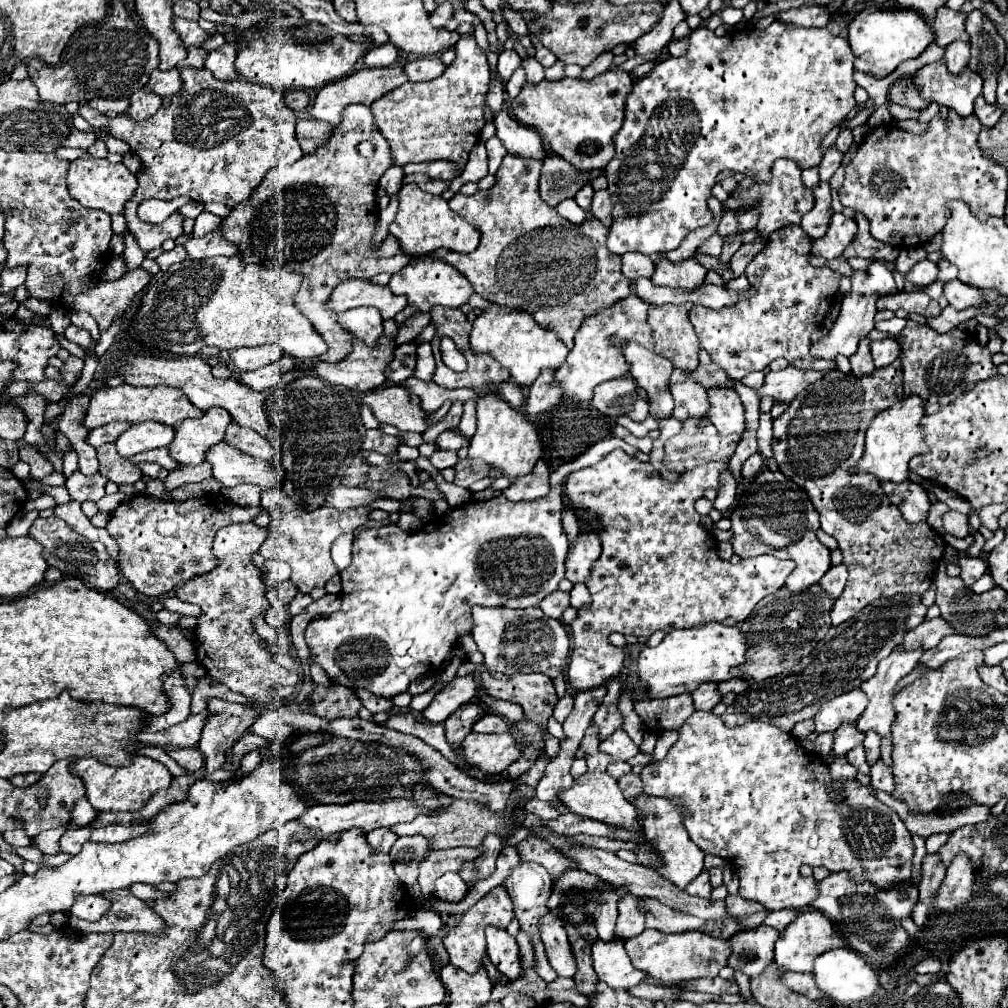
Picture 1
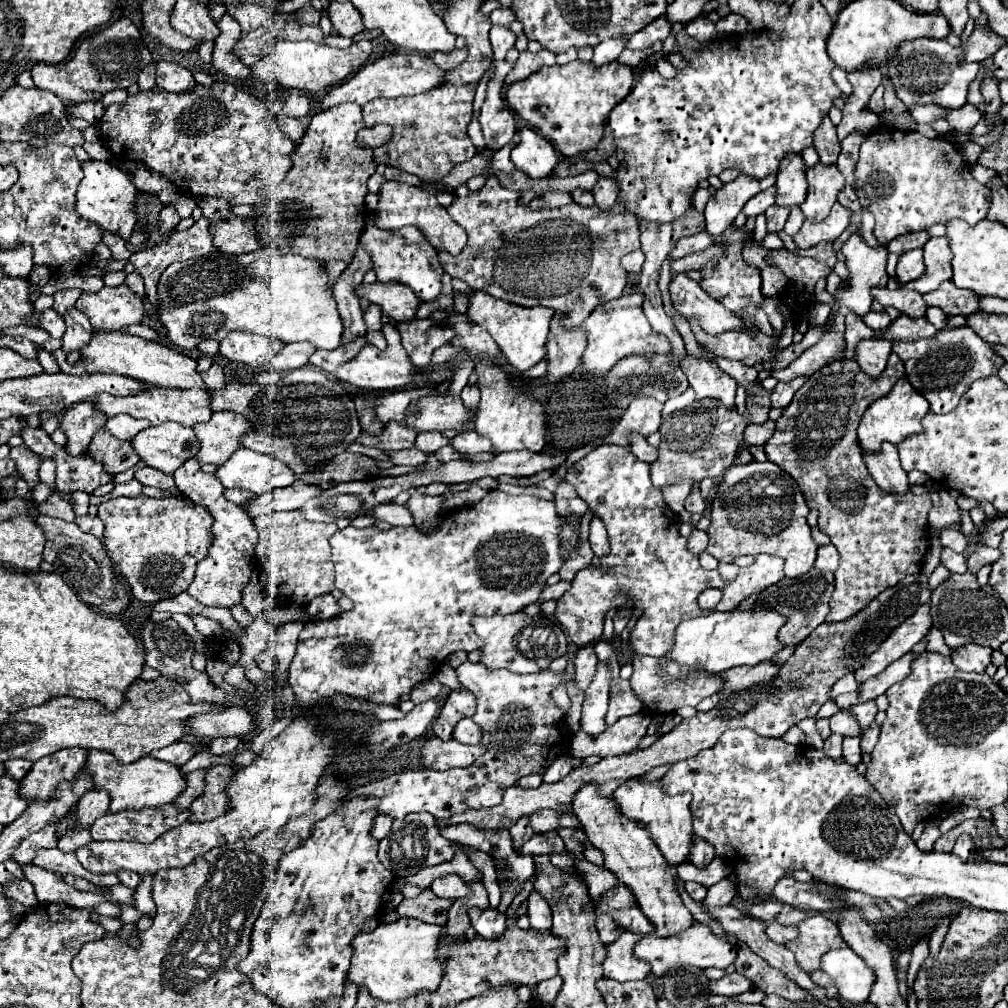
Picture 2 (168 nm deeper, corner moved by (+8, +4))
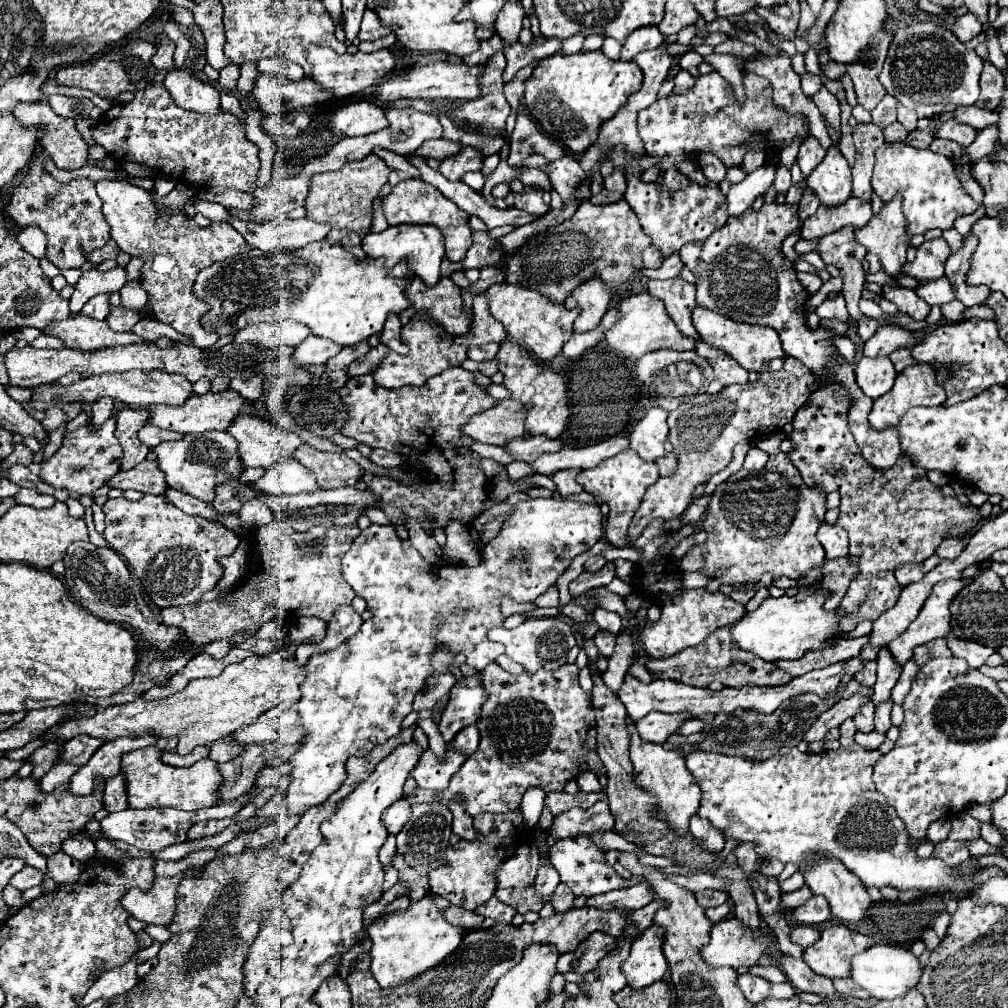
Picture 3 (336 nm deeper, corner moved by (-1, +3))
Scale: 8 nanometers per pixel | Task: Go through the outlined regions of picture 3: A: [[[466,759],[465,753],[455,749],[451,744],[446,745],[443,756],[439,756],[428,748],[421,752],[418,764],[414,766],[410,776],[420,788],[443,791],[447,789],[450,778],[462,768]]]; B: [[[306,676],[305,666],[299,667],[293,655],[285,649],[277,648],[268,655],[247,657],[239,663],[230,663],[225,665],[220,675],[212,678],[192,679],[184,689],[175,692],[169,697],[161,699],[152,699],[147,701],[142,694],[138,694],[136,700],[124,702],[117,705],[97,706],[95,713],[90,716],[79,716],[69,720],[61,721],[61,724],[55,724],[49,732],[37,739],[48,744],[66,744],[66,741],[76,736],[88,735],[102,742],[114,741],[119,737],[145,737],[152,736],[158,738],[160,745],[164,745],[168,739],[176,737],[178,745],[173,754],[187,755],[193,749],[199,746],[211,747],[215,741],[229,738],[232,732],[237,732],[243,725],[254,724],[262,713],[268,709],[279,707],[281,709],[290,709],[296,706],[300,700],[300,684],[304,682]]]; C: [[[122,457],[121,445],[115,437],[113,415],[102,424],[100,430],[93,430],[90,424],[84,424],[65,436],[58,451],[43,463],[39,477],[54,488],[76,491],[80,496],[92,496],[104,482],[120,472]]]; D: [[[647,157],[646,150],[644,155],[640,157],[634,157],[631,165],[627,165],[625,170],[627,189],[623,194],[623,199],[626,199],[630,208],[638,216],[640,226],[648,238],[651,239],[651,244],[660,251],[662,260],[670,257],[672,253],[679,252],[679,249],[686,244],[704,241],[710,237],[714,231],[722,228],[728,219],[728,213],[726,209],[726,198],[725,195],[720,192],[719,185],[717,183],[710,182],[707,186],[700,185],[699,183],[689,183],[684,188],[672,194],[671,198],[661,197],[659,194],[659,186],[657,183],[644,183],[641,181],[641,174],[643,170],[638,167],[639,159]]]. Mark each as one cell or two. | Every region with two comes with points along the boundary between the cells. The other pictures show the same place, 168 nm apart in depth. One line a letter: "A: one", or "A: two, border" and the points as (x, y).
A: one
B: one
C: one
D: one

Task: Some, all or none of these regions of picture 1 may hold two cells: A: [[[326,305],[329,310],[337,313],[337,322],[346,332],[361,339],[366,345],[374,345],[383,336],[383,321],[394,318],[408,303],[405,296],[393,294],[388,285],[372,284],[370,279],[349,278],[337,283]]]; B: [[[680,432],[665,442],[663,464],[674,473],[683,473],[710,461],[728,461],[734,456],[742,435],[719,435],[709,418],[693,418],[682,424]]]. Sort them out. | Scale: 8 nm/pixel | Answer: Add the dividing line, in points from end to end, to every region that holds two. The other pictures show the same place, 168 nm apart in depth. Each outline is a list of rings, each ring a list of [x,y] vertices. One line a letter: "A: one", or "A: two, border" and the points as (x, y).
A: two, border (337, 313), (358, 306), (373, 306), (384, 320)
B: one

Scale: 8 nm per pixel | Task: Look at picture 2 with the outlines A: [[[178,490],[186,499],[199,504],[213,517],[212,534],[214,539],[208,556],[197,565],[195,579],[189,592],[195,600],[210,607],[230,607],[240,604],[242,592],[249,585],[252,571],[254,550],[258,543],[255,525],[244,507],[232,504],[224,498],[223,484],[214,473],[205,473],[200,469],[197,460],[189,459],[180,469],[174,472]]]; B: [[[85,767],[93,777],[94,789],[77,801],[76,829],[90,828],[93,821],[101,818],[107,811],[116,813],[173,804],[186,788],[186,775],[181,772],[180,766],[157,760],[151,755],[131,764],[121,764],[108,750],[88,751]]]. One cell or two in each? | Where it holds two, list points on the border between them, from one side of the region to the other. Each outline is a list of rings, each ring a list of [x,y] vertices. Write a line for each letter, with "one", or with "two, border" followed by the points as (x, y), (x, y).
A: one
B: two, border (94, 789), (102, 789), (107, 794), (110, 799), (110, 810)

